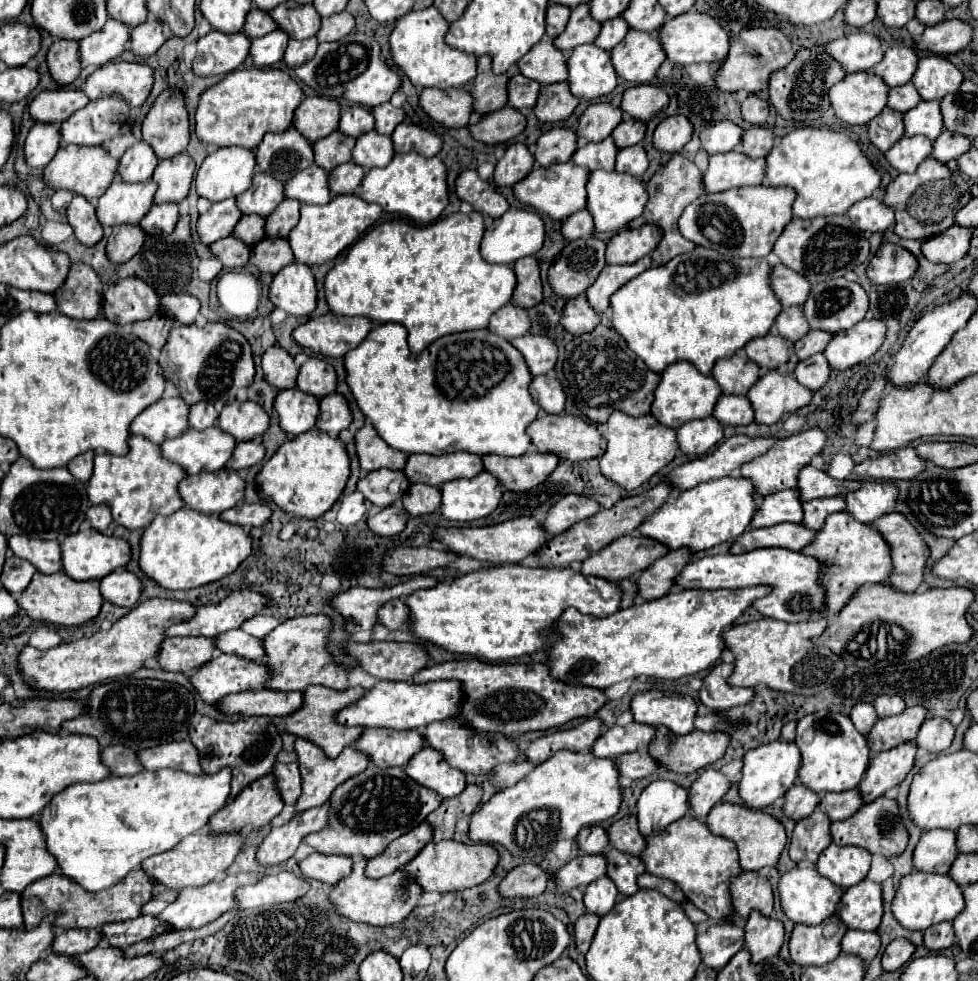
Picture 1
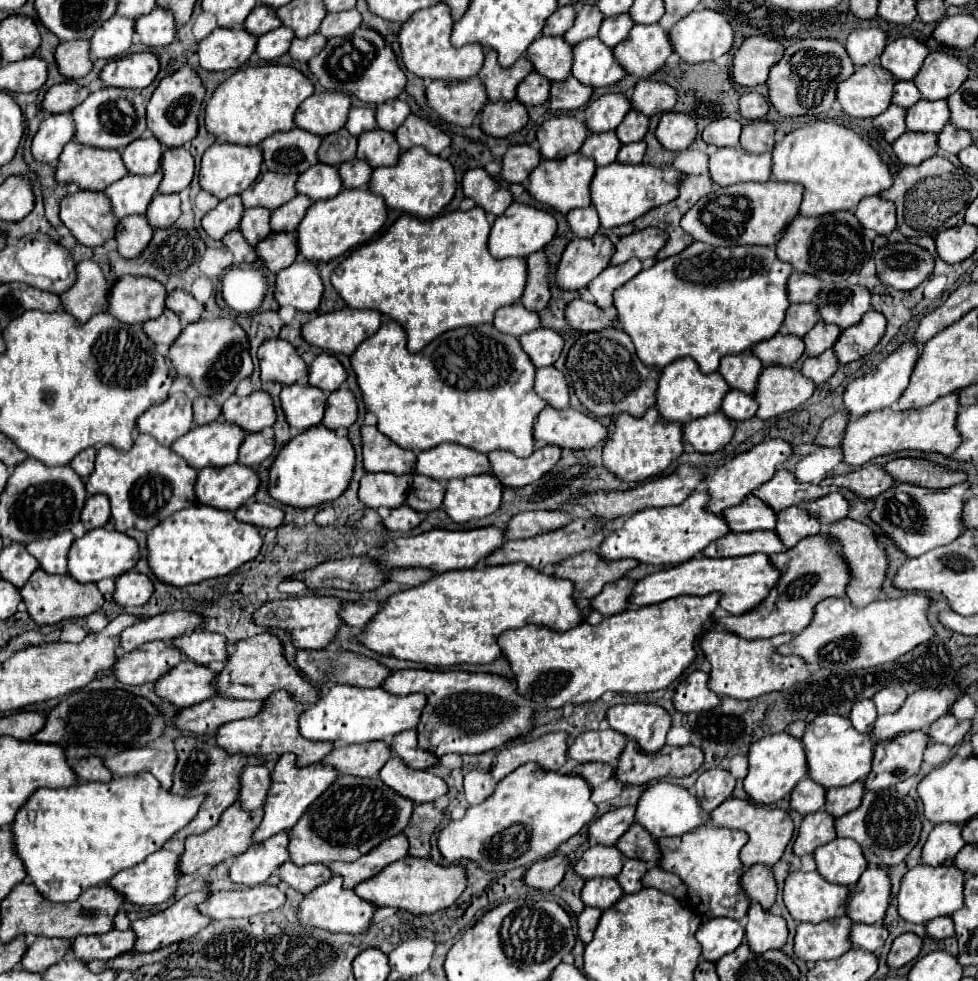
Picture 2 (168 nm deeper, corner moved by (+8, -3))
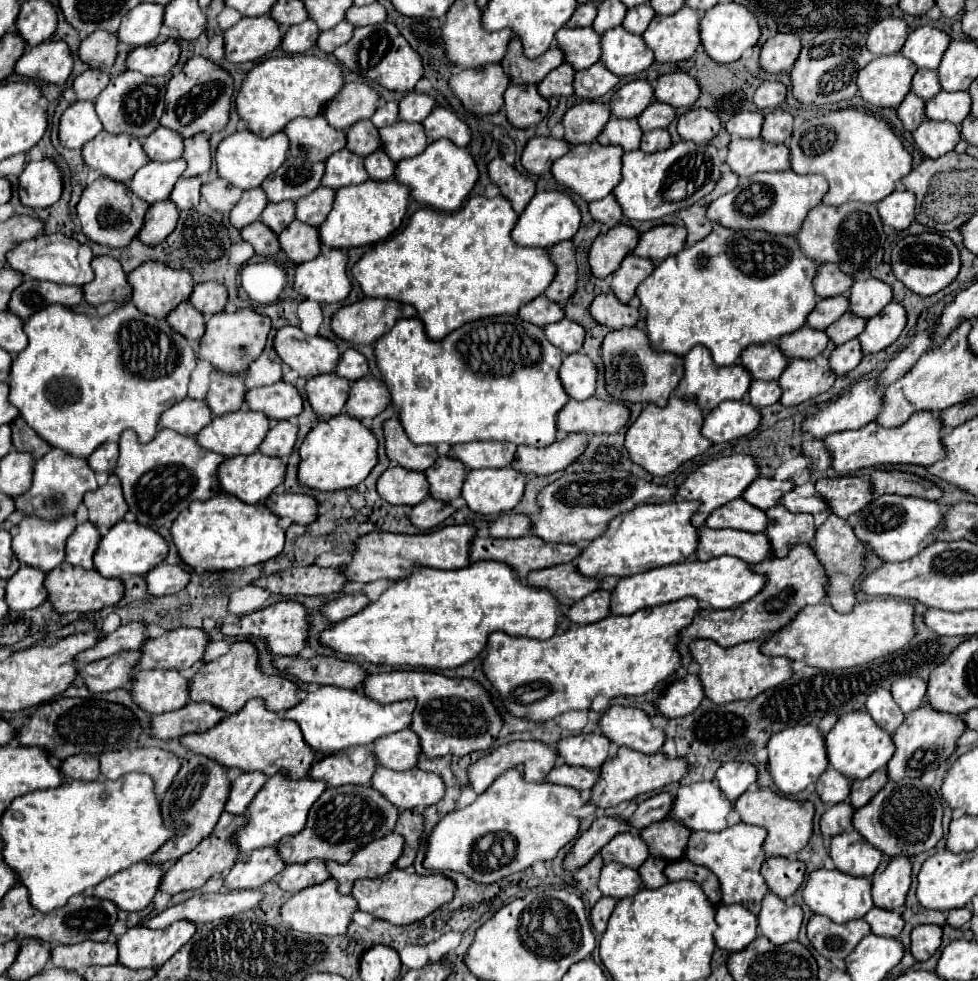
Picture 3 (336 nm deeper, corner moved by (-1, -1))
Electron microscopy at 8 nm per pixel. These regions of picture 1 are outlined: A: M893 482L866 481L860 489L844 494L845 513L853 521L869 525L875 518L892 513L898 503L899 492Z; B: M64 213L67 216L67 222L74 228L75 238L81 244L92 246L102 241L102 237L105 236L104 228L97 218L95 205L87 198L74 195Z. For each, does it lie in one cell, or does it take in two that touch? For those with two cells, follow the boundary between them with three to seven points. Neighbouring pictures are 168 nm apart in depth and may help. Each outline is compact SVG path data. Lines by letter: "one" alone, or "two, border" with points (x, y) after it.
A: one
B: one

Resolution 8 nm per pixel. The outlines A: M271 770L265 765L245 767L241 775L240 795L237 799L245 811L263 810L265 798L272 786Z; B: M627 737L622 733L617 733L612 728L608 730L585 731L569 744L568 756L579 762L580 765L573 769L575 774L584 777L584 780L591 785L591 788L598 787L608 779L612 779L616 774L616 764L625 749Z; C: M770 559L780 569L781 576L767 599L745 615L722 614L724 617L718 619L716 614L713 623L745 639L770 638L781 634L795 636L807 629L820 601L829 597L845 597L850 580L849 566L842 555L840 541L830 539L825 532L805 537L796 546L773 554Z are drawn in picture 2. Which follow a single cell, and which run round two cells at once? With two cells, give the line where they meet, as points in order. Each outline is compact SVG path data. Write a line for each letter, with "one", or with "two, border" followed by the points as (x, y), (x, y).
A: one
B: two, border (580, 764), (589, 761), (605, 761), (615, 765)
C: one

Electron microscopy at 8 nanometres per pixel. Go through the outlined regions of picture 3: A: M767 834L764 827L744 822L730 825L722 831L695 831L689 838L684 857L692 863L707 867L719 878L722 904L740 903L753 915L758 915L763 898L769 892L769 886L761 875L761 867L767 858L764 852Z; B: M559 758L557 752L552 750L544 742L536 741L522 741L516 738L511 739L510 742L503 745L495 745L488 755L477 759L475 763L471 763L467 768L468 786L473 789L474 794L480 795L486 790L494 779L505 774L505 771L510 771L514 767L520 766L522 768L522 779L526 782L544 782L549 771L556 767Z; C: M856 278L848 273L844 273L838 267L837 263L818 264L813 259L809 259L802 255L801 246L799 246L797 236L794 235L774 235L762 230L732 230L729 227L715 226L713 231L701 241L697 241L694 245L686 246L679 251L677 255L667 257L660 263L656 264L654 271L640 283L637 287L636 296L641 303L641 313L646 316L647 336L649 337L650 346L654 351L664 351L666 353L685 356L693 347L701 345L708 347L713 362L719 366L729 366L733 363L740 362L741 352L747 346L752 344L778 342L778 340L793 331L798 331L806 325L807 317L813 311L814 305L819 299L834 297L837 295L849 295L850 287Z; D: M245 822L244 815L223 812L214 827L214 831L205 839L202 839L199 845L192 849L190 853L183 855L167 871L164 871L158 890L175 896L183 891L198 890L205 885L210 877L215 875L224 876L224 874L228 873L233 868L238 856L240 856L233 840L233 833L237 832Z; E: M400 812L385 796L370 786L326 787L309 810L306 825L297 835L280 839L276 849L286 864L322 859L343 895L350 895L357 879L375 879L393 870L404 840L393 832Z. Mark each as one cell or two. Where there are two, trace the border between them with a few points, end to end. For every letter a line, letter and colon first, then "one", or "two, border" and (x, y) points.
A: one
B: one
C: two, border (820, 264), (812, 281), (814, 293), (819, 298)
D: one
E: two, border (392, 832), (367, 842), (346, 862), (341, 863), (331, 859), (325, 861)

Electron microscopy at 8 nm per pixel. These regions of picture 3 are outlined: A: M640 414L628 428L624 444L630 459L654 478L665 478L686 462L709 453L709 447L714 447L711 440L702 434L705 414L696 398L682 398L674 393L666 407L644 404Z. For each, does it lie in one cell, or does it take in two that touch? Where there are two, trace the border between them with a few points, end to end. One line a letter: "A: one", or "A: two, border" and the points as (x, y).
A: one

